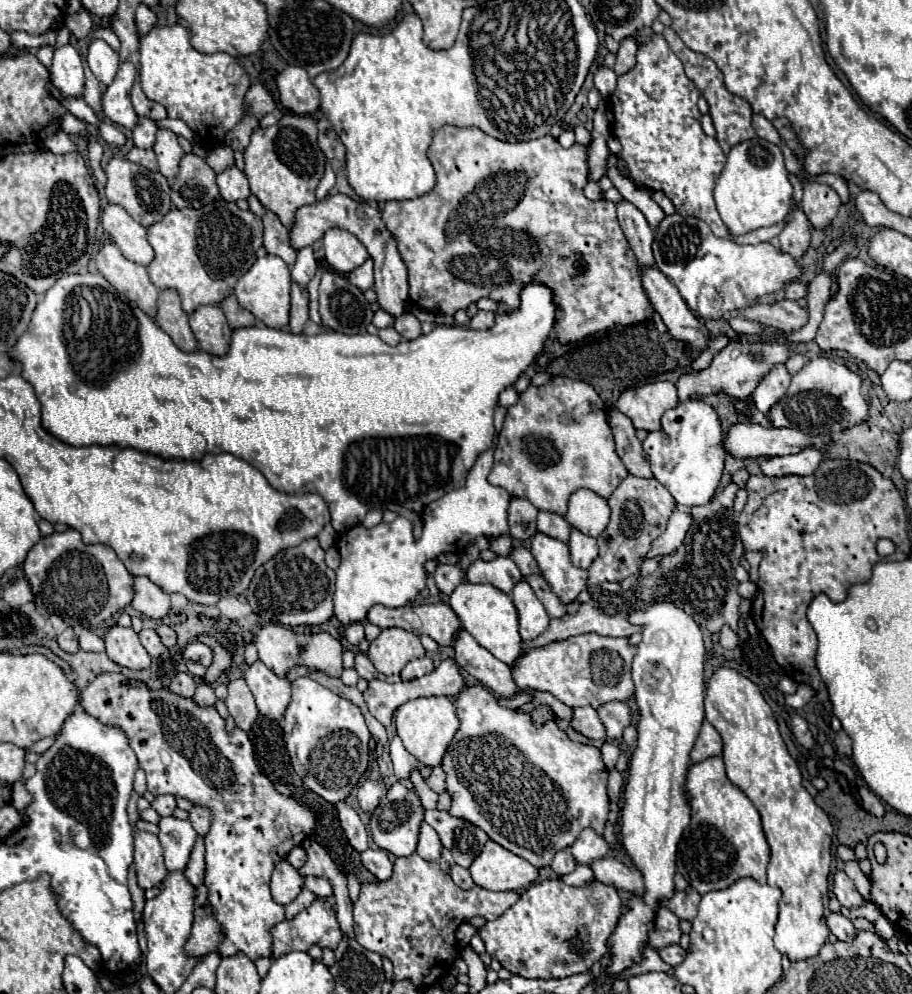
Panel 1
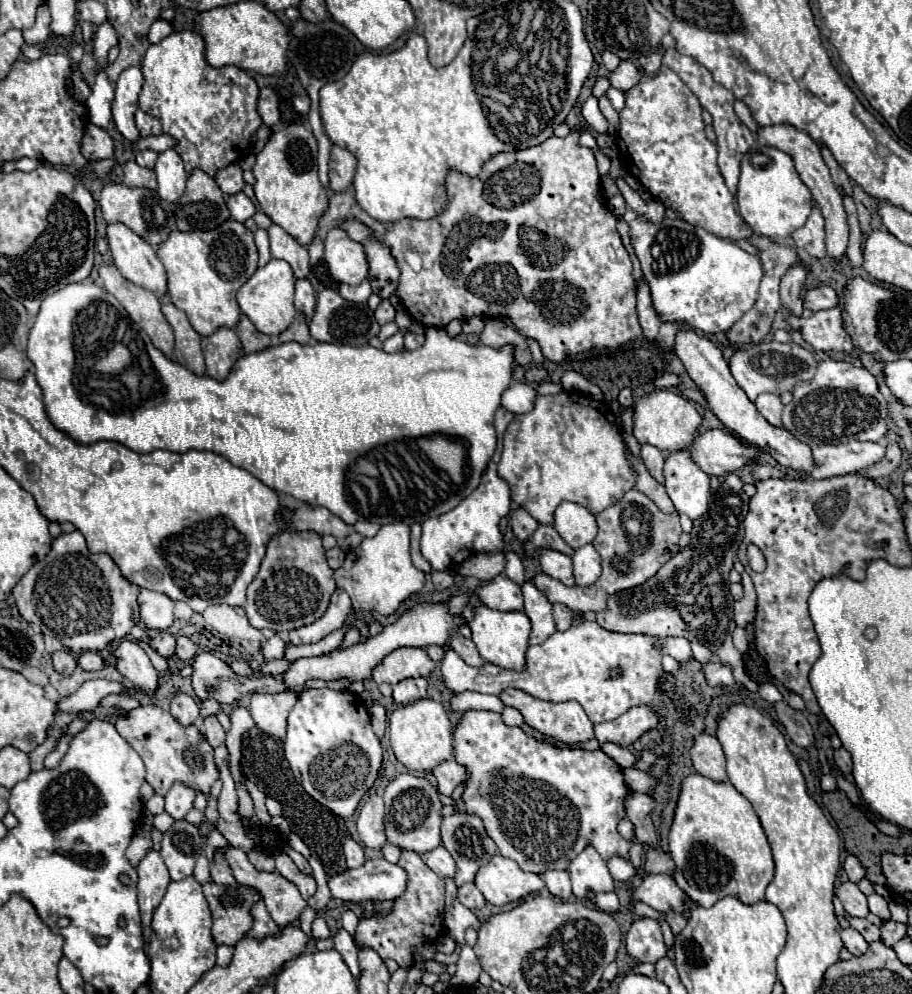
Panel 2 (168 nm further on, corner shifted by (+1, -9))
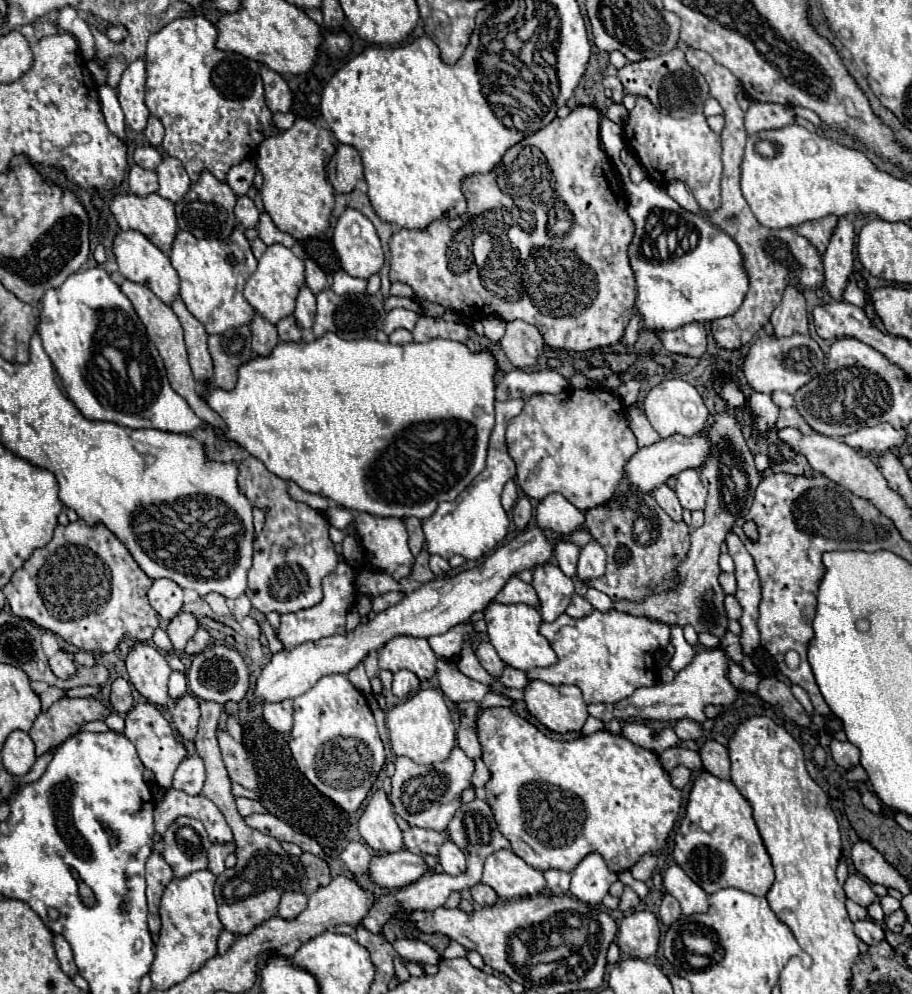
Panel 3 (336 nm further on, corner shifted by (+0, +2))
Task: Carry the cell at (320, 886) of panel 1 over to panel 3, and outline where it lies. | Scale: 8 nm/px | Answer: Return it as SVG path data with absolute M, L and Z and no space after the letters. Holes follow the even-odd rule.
M400 849L394 853L374 855L368 867L368 879L384 889L400 889L416 879L420 879L426 871L420 855L410 853L408 849Z

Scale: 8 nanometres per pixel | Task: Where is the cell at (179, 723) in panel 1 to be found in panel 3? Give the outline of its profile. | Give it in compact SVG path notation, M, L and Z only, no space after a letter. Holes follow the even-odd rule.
M144 701L144 703L134 705L128 711L128 715L126 715L124 735L136 745L138 757L142 759L144 767L150 769L156 775L158 785L164 787L164 789L170 789L172 787L172 775L174 775L178 763L188 757L188 749L182 743L182 739L178 737L178 733L172 729L172 725L168 723L168 719L162 715L160 707L152 705L150 701Z

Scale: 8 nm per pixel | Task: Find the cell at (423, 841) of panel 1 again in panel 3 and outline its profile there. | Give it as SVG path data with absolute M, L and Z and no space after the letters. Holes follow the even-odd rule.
M446 839L438 847L438 859L440 859L440 865L442 865L444 873L448 873L448 875L458 875L466 869L464 853L450 839Z

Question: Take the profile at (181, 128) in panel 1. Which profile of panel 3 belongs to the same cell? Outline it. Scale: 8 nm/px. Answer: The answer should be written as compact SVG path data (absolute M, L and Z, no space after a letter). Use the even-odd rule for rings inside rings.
M136 59L126 67L118 85L118 101L122 105L126 125L134 131L144 131L148 119L148 109L144 105L144 85L146 65L142 59Z

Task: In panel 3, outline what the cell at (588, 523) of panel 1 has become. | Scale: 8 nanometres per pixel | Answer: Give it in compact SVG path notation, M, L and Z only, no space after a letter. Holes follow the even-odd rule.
M552 493L540 501L536 509L536 521L540 527L558 531L558 533L572 533L584 527L584 511L574 507L564 495Z

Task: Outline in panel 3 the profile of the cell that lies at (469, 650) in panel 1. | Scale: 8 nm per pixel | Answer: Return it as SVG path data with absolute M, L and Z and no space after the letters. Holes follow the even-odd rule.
M528 681L524 687L528 711L550 731L580 731L588 719L586 703L576 685L548 685L544 681Z

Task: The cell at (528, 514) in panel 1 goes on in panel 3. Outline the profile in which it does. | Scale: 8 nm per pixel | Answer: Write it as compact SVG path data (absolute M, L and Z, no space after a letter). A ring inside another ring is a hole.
M520 497L512 509L512 519L514 519L514 525L522 531L528 527L528 523L532 521L532 505L528 501L528 497Z

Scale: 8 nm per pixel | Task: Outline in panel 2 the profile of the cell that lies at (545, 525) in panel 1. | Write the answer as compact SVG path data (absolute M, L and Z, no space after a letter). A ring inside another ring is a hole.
M539 524L539 528L531 534L529 542L525 544L529 550L541 550L541 548L551 548L557 552L563 552L567 556L571 556L575 550L563 542L563 538L557 534L557 530L553 526L543 526Z

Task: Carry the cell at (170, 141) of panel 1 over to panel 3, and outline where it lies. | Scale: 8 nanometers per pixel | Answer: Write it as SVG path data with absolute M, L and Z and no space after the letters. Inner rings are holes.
M164 157L162 163L156 169L158 179L160 179L160 189L158 193L164 199L170 201L178 201L182 199L182 195L186 195L188 187L190 187L190 177L186 175L182 163L176 157Z

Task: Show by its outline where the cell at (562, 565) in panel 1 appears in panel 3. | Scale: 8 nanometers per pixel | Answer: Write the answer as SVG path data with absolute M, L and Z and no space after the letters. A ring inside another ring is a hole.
M554 543L554 557L558 561L558 567L562 569L564 575L574 577L576 575L576 563L578 563L578 553L580 549L574 543Z

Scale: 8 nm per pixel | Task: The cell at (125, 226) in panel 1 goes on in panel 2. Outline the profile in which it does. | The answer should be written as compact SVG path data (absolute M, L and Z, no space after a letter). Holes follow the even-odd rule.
M109 224L107 242L113 264L135 286L147 288L159 300L167 298L167 272L157 252L125 224Z

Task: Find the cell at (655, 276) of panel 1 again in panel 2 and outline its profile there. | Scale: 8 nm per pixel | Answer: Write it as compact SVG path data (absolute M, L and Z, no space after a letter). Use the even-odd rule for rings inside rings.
M681 330L677 334L675 340L675 354L679 356L679 360L685 364L691 380L701 388L701 392L705 394L709 408L713 410L713 414L725 424L725 428L741 438L745 438L749 444L765 450L769 456L773 456L777 460L777 464L793 468L801 474L811 474L815 470L815 462L813 462L813 452L811 446L807 446L805 442L797 440L793 434L789 434L783 428L771 426L755 408L755 404L747 398L747 394L737 386L735 378L729 372L729 364L723 358L721 350L709 342L707 338L695 334L693 330Z

